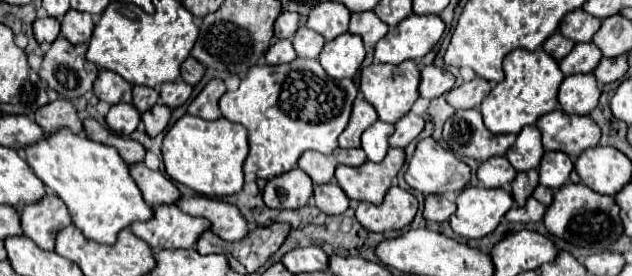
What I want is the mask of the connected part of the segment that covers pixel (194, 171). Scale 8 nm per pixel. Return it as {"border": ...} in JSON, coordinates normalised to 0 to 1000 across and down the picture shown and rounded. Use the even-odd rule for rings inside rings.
{"border":[[[293,413],[258,500],[258,594],[271,652],[331,717],[356,717],[384,688],[384,587],[391,551],[391,464],[359,428],[321,435]]]}

